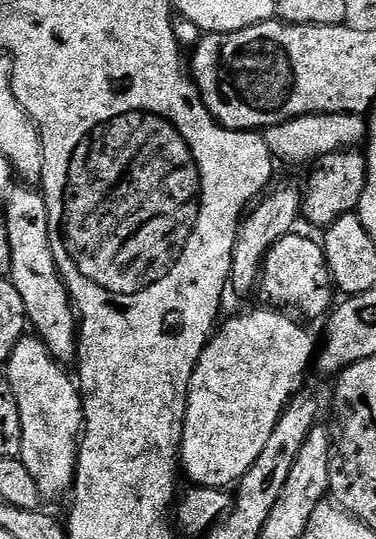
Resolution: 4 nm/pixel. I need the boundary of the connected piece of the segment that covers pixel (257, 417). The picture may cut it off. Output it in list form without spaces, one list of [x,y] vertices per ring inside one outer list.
[[[257,308],[254,312],[233,316],[226,324],[224,321],[205,345],[195,366],[189,383],[189,405],[185,411],[179,453],[180,471],[184,479],[185,476],[189,479],[190,485],[226,490],[240,485],[247,470],[251,470],[251,466],[255,466],[255,461],[259,459],[259,454],[263,454],[263,446],[267,446],[267,441],[271,439],[291,397],[302,387],[301,379],[309,364],[311,368],[314,363],[313,340],[309,337],[308,330],[300,324],[302,321],[292,320],[291,317],[284,316],[289,315],[284,311],[269,308]]]

